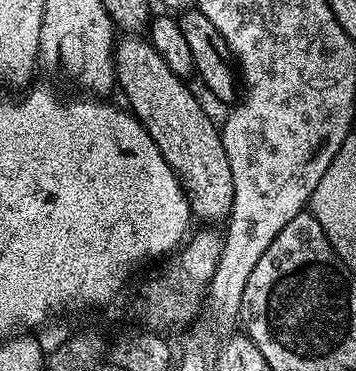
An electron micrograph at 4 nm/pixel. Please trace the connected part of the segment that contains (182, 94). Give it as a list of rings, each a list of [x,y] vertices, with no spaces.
[[[126,34],[123,37],[114,49],[114,78],[117,87],[122,87],[126,95],[129,111],[148,130],[152,142],[156,142],[160,154],[169,162],[186,192],[189,211],[202,222],[225,221],[234,205],[234,187],[219,125],[210,121],[201,102],[190,93],[186,85],[189,83],[168,70],[168,62],[160,58],[145,35]]]

